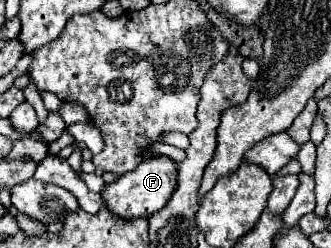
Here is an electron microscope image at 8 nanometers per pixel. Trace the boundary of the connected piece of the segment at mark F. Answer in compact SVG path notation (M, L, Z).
M159 156L159 158L149 158L147 162L141 162L133 172L119 176L111 184L105 184L101 196L105 206L111 208L111 212L119 218L127 218L127 220L147 218L165 206L175 186L177 186L177 164L167 156Z

